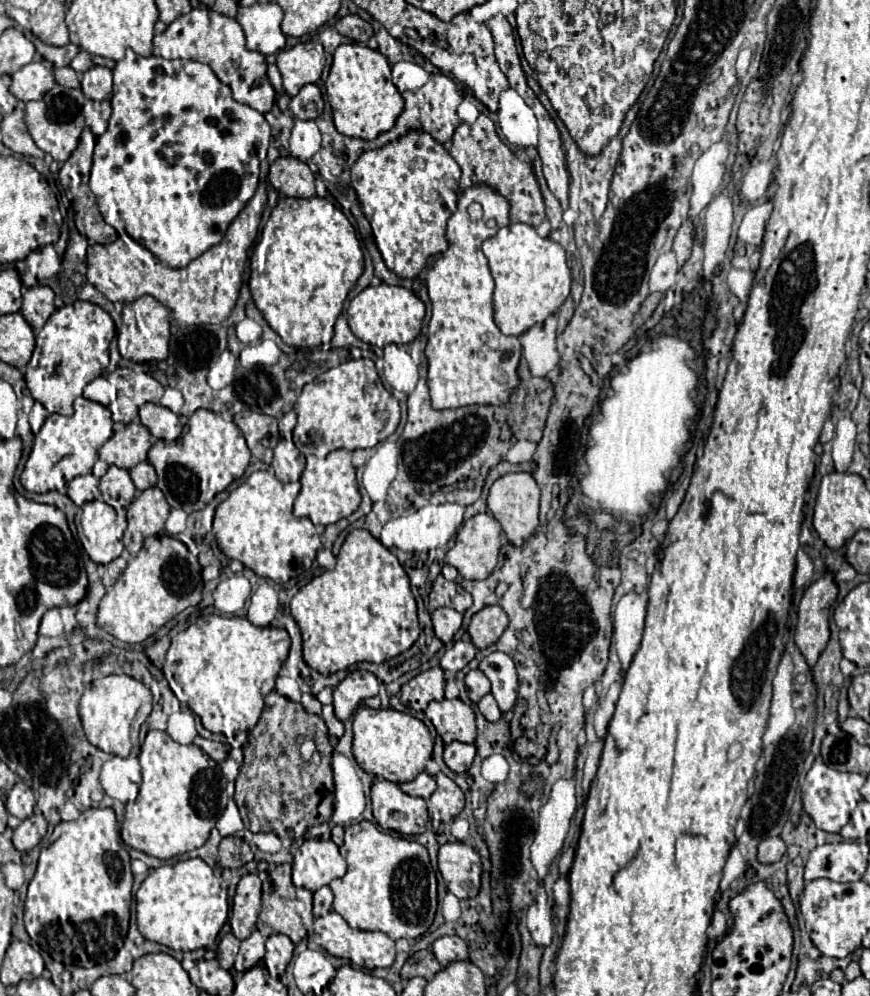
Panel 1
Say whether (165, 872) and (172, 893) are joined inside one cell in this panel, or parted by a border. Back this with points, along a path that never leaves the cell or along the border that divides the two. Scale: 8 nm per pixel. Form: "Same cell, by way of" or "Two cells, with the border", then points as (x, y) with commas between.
Same cell, by way of (165, 889)

